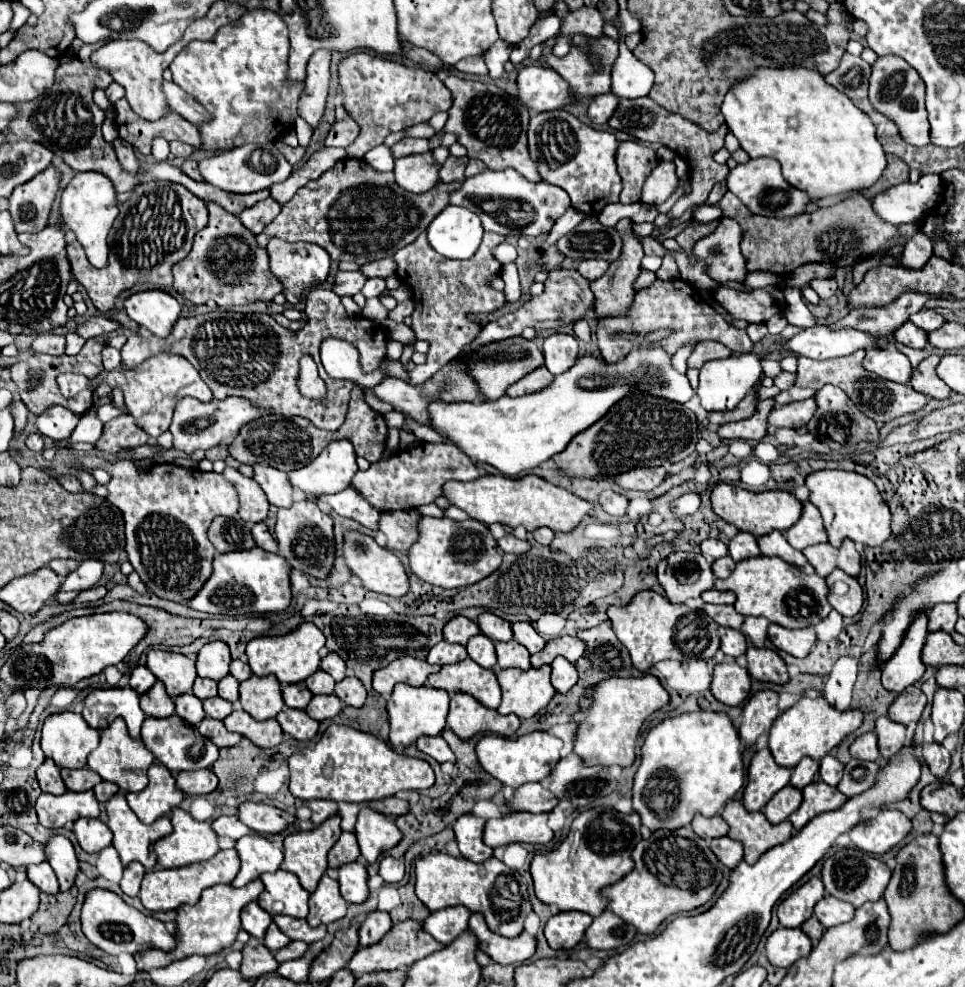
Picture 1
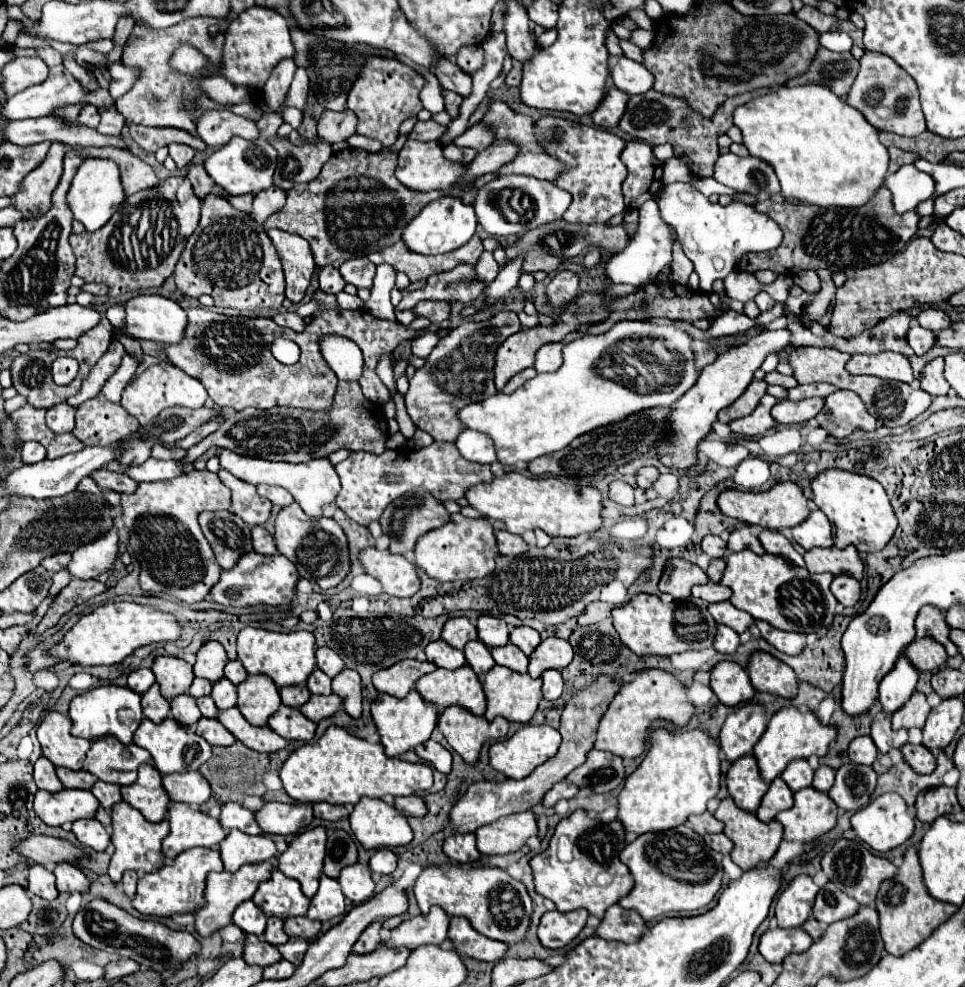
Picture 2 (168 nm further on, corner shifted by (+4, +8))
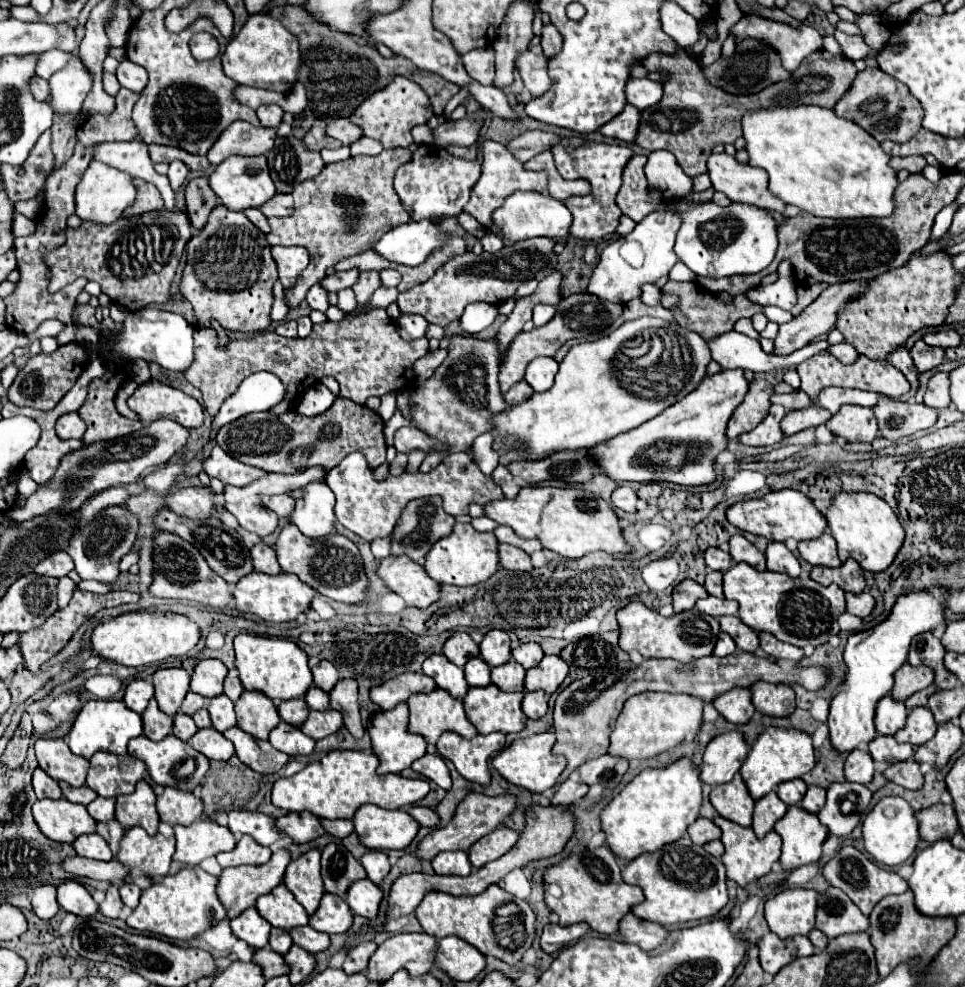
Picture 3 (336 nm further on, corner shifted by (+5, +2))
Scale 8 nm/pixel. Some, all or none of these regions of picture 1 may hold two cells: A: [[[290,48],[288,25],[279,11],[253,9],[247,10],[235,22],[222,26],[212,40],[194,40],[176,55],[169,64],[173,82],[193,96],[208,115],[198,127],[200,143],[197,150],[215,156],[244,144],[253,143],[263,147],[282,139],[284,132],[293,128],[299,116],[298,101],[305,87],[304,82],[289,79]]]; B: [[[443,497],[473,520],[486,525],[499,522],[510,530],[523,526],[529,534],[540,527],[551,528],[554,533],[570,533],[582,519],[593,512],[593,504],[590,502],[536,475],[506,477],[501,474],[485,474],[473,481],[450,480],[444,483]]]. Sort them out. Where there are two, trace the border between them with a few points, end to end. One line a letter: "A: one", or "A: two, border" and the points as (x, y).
A: one
B: one

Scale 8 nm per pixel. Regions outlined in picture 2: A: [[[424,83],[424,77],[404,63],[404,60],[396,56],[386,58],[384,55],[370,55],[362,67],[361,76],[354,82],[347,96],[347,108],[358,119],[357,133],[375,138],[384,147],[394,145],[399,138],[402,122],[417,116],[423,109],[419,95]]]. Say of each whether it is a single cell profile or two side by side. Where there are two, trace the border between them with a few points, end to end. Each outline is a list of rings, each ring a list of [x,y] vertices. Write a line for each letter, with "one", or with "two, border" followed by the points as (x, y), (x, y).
A: one

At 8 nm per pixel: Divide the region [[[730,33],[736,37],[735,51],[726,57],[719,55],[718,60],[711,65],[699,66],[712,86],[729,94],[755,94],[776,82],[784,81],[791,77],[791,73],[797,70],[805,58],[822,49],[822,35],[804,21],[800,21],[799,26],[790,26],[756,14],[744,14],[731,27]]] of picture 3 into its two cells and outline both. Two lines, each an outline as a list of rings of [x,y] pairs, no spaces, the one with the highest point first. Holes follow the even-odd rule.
[[[746,15],[742,16],[741,20],[736,22],[735,26],[731,27],[730,33],[736,37],[736,43],[740,43],[745,38],[759,39],[765,41],[772,46],[772,49],[780,54],[782,66],[788,70],[789,73],[797,70],[801,62],[813,52],[822,49],[822,35],[813,26],[804,21],[800,21],[799,26],[790,26],[785,22],[777,22],[769,18],[762,18],[762,16]]]
[[[745,38],[740,43],[736,43],[735,51],[730,55],[726,57],[719,55],[718,60],[711,65],[699,67],[712,86],[735,95],[755,94],[791,77],[791,73],[782,66],[780,54],[765,41],[752,38]]]

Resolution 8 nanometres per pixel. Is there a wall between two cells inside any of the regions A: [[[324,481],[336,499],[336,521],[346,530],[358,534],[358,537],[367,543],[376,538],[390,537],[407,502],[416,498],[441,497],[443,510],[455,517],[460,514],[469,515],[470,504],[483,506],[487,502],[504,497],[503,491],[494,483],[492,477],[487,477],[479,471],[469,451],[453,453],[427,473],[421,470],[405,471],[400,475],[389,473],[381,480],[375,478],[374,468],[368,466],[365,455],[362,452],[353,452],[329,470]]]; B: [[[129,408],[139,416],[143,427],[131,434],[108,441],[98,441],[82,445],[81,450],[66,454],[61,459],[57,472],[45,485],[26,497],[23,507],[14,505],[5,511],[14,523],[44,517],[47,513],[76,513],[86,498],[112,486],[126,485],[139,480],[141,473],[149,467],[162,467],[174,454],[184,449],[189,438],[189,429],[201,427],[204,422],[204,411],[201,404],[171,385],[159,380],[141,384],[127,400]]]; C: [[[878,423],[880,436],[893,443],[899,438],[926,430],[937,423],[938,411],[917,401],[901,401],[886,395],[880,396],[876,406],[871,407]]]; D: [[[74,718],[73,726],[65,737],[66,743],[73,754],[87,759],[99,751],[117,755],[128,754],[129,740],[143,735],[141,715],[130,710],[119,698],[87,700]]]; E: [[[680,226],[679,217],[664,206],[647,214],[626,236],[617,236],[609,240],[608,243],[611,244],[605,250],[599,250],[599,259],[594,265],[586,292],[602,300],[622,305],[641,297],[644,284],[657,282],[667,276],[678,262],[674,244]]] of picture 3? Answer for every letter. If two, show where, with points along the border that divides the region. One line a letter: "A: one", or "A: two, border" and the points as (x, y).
A: one
B: two, border (143, 425), (158, 417), (166, 417), (173, 419), (188, 429)
C: one
D: one
E: one

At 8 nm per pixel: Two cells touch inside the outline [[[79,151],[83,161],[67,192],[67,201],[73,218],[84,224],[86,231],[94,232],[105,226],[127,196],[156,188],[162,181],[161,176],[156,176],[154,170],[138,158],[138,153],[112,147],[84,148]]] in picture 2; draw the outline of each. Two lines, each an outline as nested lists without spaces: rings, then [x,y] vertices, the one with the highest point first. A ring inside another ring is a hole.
[[[112,147],[105,148],[84,148],[79,149],[82,158],[107,158],[109,160],[114,161],[120,169],[121,174],[121,184],[123,186],[123,190],[126,196],[131,196],[138,192],[143,192],[148,190],[149,188],[156,188],[162,181],[161,176],[158,177],[154,174],[154,170],[146,164],[146,162],[142,162],[140,158],[138,158],[138,153],[131,153],[130,151],[121,151],[119,149],[115,149]]]
[[[107,158],[83,159],[67,192],[67,201],[73,218],[84,224],[89,232],[105,226],[126,198],[121,184],[120,169],[114,161]]]

